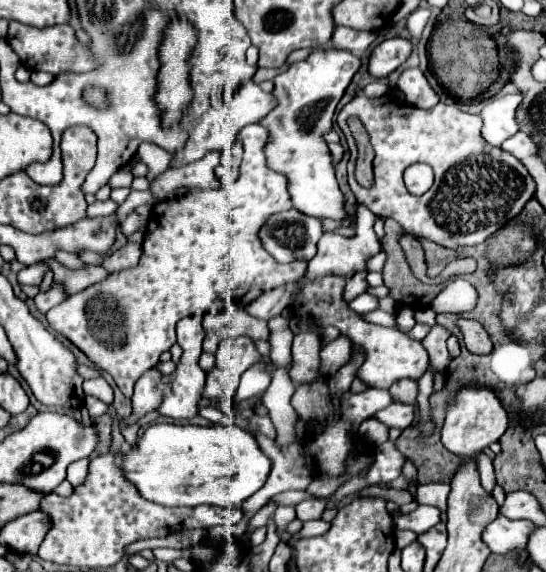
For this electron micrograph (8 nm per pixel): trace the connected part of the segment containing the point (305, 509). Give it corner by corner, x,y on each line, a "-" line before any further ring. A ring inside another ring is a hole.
302,501
294,509
300,521
310,521
310,519
320,519
322,511
326,509
326,503
324,501

